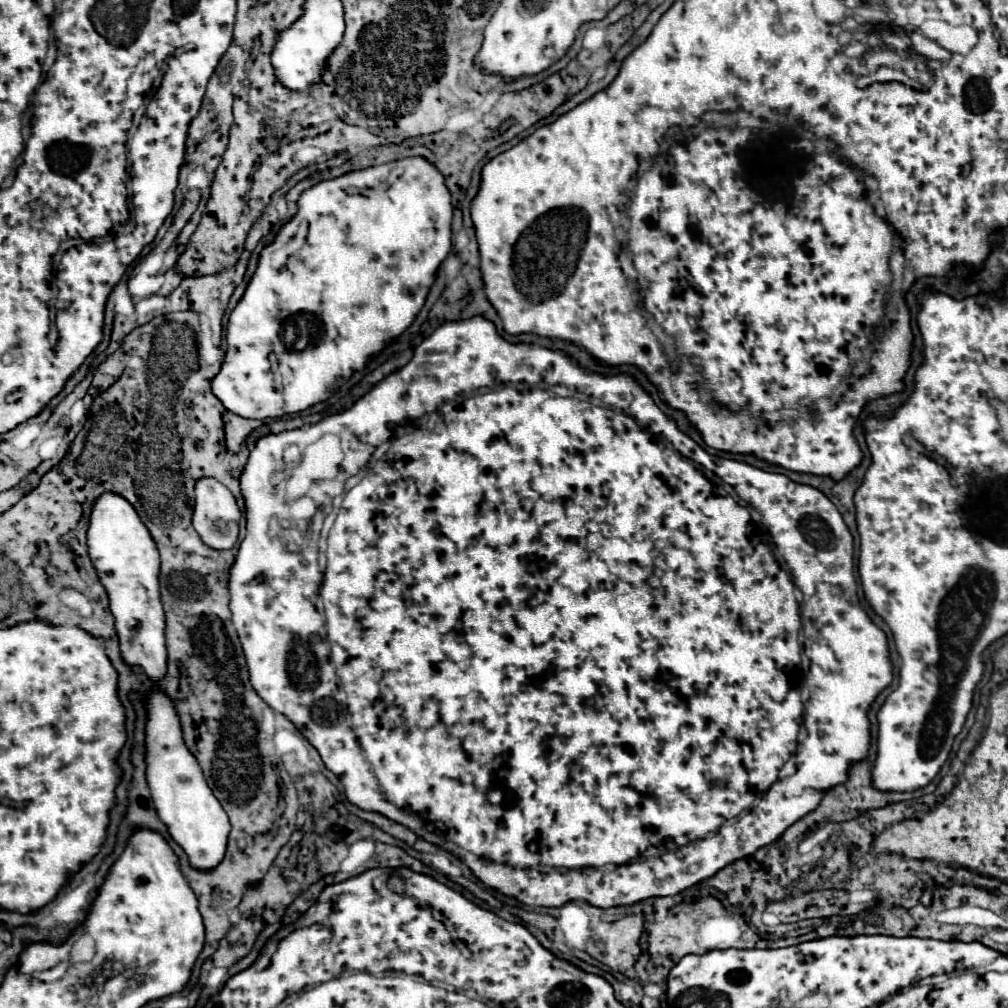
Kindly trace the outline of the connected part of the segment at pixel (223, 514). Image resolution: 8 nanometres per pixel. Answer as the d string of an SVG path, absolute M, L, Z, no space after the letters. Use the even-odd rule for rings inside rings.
M203 477L195 485L195 511L193 511L193 527L199 533L201 541L211 549L231 549L239 537L239 520L243 513L237 507L231 491L219 483L217 479Z

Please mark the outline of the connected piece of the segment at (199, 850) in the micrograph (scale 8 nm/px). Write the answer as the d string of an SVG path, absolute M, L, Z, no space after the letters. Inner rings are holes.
M153 691L147 699L147 783L157 809L159 819L167 825L173 841L187 853L189 865L197 871L215 869L227 851L227 837L231 831L229 817L207 785L197 759L185 749L181 723L173 701L161 691Z

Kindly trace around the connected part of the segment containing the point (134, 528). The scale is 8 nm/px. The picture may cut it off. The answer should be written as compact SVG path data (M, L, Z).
M105 493L93 505L87 545L89 557L111 601L123 659L129 665L143 667L149 679L161 679L167 671L167 651L163 633L165 615L159 599L159 553L155 541L149 537L149 531L129 501L115 493Z

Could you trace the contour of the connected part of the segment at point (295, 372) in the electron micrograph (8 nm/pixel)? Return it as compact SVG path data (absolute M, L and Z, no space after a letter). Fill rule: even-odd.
M409 157L409 159L401 159L401 161L393 161L393 163L385 163L385 165L379 165L379 167L369 167L369 169L365 169L365 171L353 171L353 173L347 173L347 175L343 175L343 177L337 177L337 179L331 179L331 181L323 181L323 183L319 183L319 185L315 185L315 187L311 187L311 189L307 189L303 195L301 195L301 199L299 199L299 211L297 211L297 215L287 223L287 225L283 225L283 229L277 233L277 237L275 237L275 241L273 241L273 245L269 245L267 249L263 249L261 251L261 257L259 257L259 265L257 265L257 271L255 271L255 275L253 275L253 279L249 281L249 285L247 285L247 289L245 289L245 295L241 297L241 301L237 303L237 307L231 311L231 315L229 315L229 321L227 325L227 353L225 353L225 359L223 359L223 367L221 367L221 371L219 371L219 375L213 379L213 395L231 411L231 413L237 413L239 417L249 417L249 419L265 419L265 417L279 417L279 415L285 415L285 413L297 413L297 411L303 411L303 409L307 409L307 407L311 407L311 405L315 405L315 403L321 403L321 401L325 401L327 397L329 397L329 393L327 393L327 387L335 381L335 379L339 379L339 377L343 377L343 379L347 379L347 377L351 377L351 373L353 371L361 371L363 367L365 367L365 363L367 363L367 359L371 357L371 355L377 355L391 339L395 339L397 335L401 335L411 323L413 323L413 319L415 319L415 315L419 313L419 309L423 307L423 303L425 303L425 297L427 297L427 293L429 293L429 287L433 285L433 277L435 277L435 271L437 271L437 267L441 265L441 261L447 257L447 253L451 251L451 215L453 215L453 205L451 205L451 197L449 197L449 191L445 189L445 179L441 177L441 173L437 173L437 169L433 169L433 165L429 165L429 161L421 161L421 157ZM369 169L387 169L387 173L385 171L379 171L379 175L375 173L375 175L369 175ZM303 225L307 225L307 233L303 235L303 239L305 239L305 243L295 251L295 253L291 253L289 255L289 259L287 259L287 267L281 267L281 269L277 269L277 267L273 267L273 251L279 251L279 249L283 249L285 245L289 245L295 237L299 237L299 231L303 229Z

